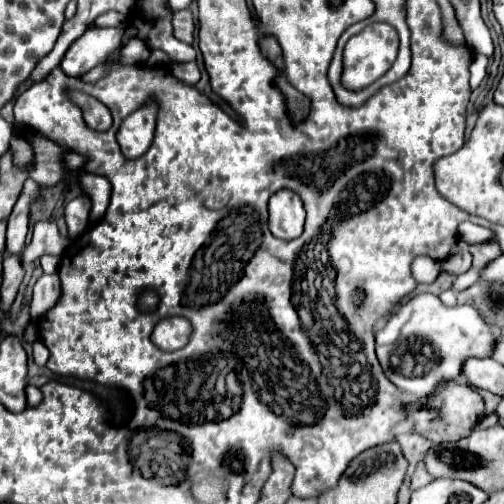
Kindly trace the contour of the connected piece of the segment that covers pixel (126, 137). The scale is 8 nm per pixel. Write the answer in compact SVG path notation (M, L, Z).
M149 100L145 106L135 110L129 120L123 120L123 128L119 128L119 144L127 158L143 156L154 137L154 130L159 104Z

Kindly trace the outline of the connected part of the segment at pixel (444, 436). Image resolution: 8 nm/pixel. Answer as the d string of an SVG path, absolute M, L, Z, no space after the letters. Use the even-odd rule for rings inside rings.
M449 384L449 388L441 388L439 394L435 394L433 398L429 398L429 420L419 420L419 434L423 434L425 438L429 438L435 444L441 442L453 442L453 440L461 440L465 436L469 436L469 432L477 426L477 422L481 418L487 416L483 398L467 384ZM431 416L435 416L435 420L431 420Z

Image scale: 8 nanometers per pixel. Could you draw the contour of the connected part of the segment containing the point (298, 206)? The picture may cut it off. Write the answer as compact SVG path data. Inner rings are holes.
M279 190L269 198L269 230L281 240L301 236L305 222L303 202L293 190Z

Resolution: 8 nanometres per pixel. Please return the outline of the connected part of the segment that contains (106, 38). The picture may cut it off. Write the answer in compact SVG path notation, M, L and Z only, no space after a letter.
M93 26L69 46L59 66L69 76L87 74L121 46L121 36L123 34L119 34L119 28Z

